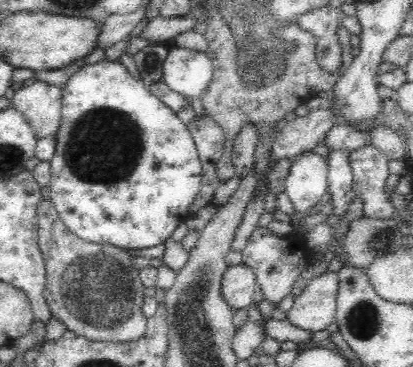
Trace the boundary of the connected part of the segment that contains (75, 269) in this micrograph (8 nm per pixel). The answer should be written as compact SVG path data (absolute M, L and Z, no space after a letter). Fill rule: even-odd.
M50 198L38 204L37 218L38 245L46 270L44 298L52 317L59 318L67 330L95 342L142 338L147 325L142 312L145 286L127 250L79 238L65 226Z

